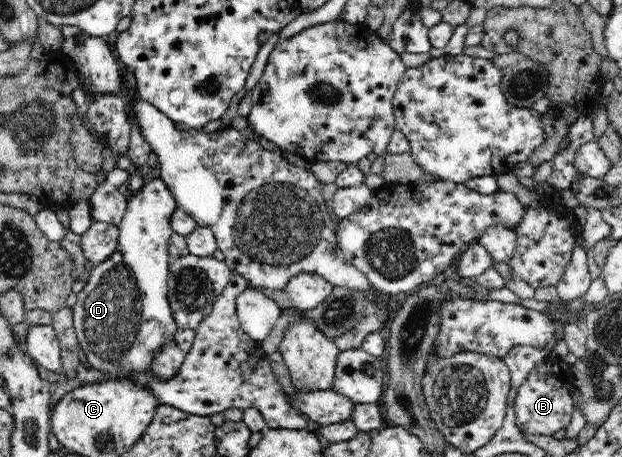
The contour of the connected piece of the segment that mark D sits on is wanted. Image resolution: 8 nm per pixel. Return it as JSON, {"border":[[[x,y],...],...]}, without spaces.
{"border":[[[160,178],[150,181],[147,185],[141,187],[139,192],[133,193],[133,196],[127,203],[127,211],[124,215],[122,222],[117,227],[119,228],[118,247],[116,251],[102,263],[90,265],[89,271],[86,273],[84,280],[88,281],[88,284],[77,294],[78,301],[72,307],[72,317],[74,322],[74,330],[76,330],[76,337],[79,343],[79,347],[84,350],[86,355],[86,361],[90,363],[90,366],[94,370],[100,372],[106,372],[110,374],[110,379],[127,379],[130,374],[134,372],[150,372],[152,359],[154,359],[155,353],[160,351],[160,348],[173,339],[174,332],[177,330],[176,320],[173,318],[171,305],[168,300],[168,274],[169,265],[172,260],[168,253],[169,239],[173,235],[171,227],[172,215],[177,211],[176,201],[171,195],[168,185]]]}

